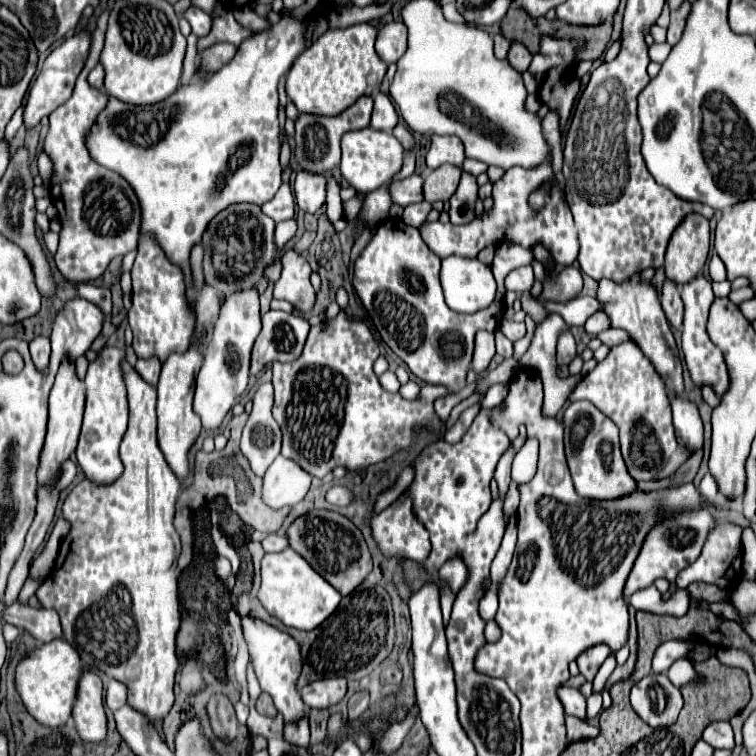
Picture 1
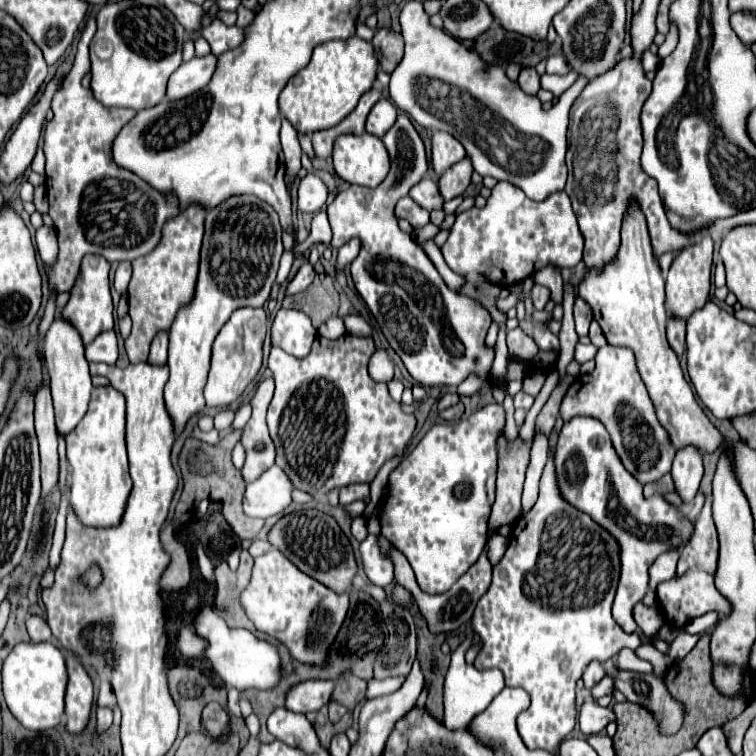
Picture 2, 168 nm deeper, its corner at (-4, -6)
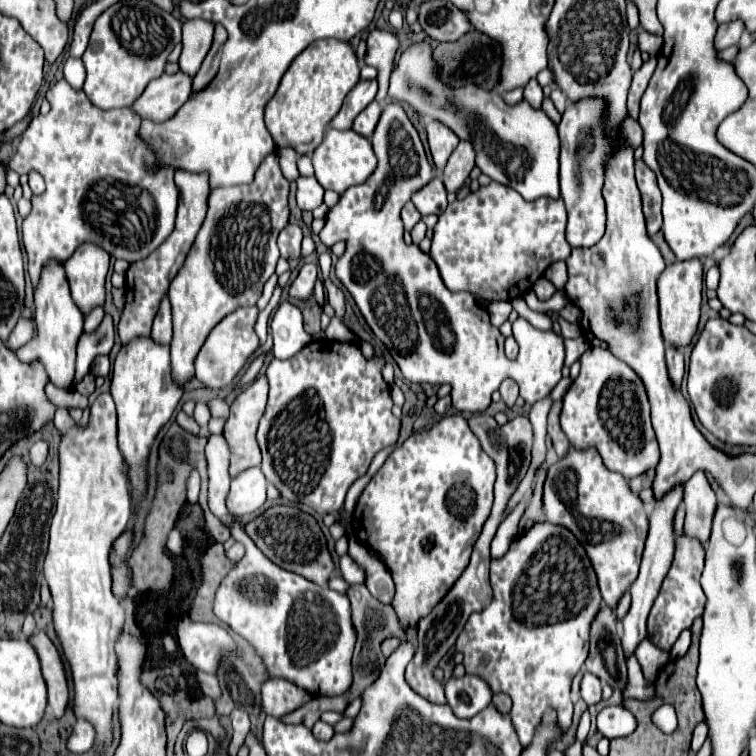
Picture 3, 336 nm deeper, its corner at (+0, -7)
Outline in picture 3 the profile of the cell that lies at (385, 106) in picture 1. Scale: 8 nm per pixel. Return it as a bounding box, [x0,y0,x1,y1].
[352,102,382,138]

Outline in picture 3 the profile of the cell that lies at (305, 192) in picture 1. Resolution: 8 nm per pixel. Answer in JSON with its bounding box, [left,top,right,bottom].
[296,176,324,210]

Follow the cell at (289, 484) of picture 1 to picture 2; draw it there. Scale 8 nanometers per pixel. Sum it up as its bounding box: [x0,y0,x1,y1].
[244,465,292,517]

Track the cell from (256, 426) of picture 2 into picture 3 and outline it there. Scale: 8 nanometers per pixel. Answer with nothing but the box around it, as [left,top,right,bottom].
[224,372,268,478]

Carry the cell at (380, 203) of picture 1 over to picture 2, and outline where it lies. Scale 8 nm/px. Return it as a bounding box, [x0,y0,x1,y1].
[336,237,361,269]

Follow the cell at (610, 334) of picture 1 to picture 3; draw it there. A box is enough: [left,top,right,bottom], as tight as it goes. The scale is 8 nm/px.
[558,317,582,339]

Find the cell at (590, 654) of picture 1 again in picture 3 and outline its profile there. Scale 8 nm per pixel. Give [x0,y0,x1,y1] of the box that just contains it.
[580,673,602,704]

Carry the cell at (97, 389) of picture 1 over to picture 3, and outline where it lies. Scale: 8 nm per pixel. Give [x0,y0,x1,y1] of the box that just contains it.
[44,382,130,744]

